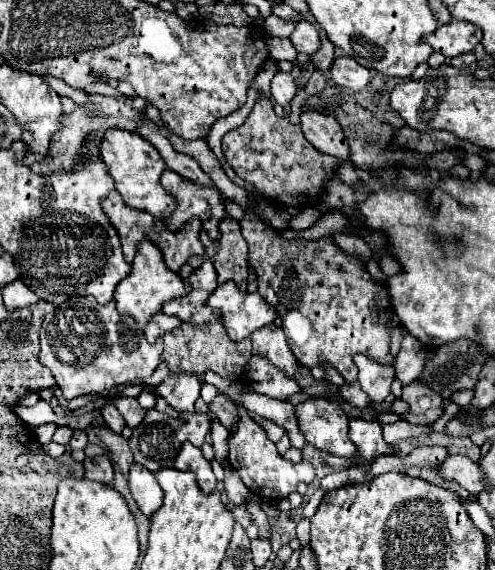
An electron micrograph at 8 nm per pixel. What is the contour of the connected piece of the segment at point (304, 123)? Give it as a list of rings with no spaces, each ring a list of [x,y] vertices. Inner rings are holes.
[[[305,110],[301,114],[301,128],[305,138],[323,154],[335,156],[339,160],[349,158],[349,142],[341,134],[341,126],[329,118],[329,114],[317,114],[315,110]]]

